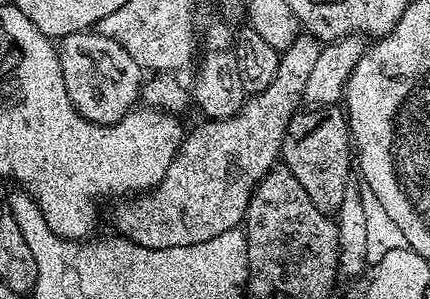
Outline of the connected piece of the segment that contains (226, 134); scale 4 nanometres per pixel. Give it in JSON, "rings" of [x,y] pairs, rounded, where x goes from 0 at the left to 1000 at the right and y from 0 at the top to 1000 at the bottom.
{"rings":[[[695,114],[679,140],[679,154],[670,154],[651,177],[647,217],[642,221],[642,254],[633,261],[633,274],[623,274],[623,288],[614,288],[614,301],[588,311],[547,388],[479,395],[467,405],[472,415],[456,418],[444,441],[440,431],[440,438],[430,445],[421,488],[414,492],[414,512],[405,518],[405,538],[391,555],[391,582],[381,582],[381,595],[367,612],[367,625],[347,642],[314,652],[291,676],[267,679],[274,682],[265,696],[265,763],[274,773],[267,779],[272,779],[281,799],[305,803],[307,813],[323,816],[326,823],[344,823],[347,829],[398,829],[400,823],[456,823],[456,809],[484,809],[484,796],[502,796],[502,783],[521,783],[521,769],[540,773],[551,766],[556,753],[570,739],[577,676],[586,662],[595,622],[649,545],[656,518],[656,478],[660,475],[665,425],[670,421],[670,408],[679,408],[679,395],[705,358],[712,328],[707,298],[716,288],[716,261],[733,221],[735,194],[744,194],[744,167],[749,157],[751,151],[733,134],[728,120],[719,114]]]}

